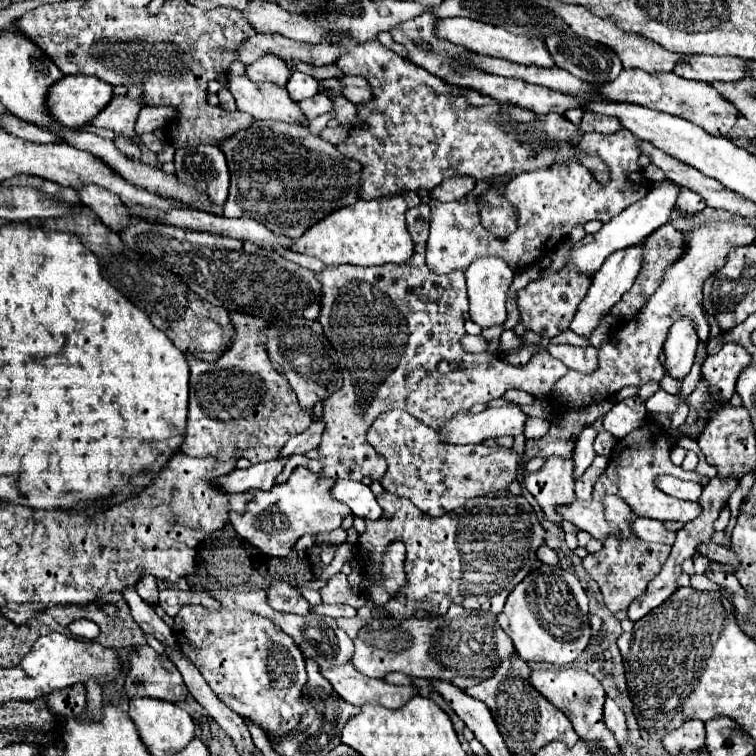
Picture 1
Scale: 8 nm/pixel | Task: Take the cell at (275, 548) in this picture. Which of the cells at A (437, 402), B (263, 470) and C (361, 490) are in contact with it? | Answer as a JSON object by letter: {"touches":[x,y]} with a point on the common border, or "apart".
{"A":{"touches":[326,477]},"B":{"touches":[263,490]},"C":{"touches":[339,500]}}

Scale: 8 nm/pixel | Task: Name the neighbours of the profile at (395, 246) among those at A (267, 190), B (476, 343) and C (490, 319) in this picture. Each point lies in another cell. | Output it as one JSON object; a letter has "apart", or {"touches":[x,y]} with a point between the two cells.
{"A":{"touches":[325,217]},"B":"apart","C":"apart"}

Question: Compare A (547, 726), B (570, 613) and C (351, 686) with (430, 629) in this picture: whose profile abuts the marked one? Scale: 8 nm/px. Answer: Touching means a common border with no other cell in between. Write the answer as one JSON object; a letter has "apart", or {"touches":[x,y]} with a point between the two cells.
{"A":{"touches":[491,673]},"B":{"touches":[505,633]},"C":{"touches":[362,672]}}

